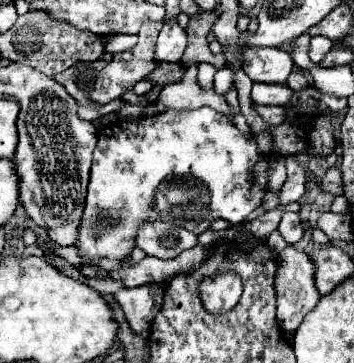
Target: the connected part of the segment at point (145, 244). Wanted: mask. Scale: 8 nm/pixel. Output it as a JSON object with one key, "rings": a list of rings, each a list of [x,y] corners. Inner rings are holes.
{"rings":[[[152,223],[140,227],[136,245],[146,255],[154,255],[160,259],[174,259],[182,251],[198,245],[198,235],[172,223]]]}

